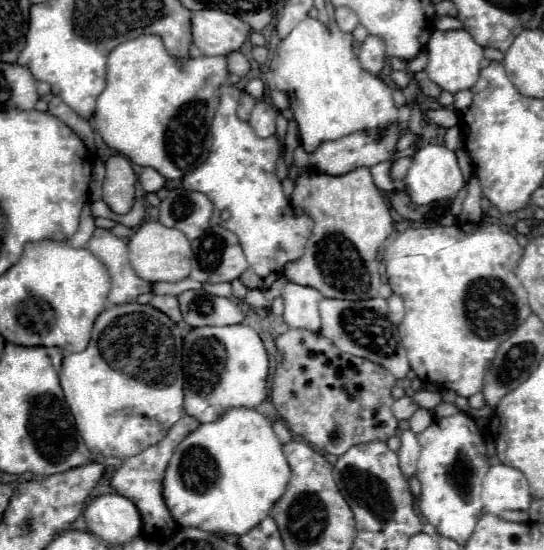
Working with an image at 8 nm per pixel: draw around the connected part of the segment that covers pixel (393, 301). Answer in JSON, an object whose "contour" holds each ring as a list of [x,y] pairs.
{"contour":[[[392,294],[388,298],[388,318],[394,322],[394,324],[400,324],[400,320],[404,318],[404,302],[398,294]]]}

